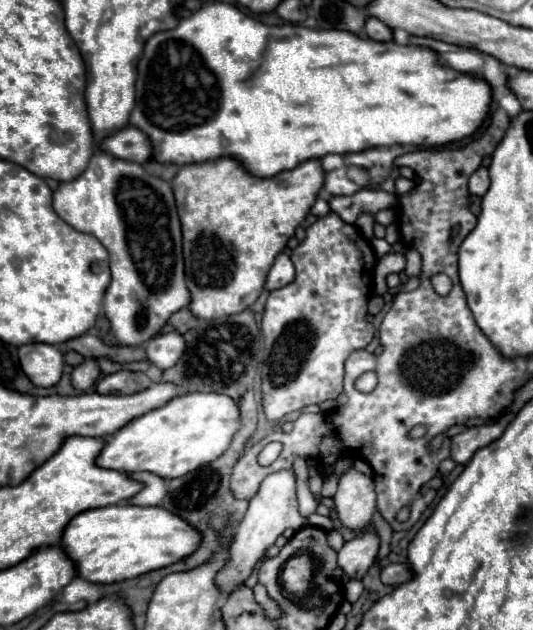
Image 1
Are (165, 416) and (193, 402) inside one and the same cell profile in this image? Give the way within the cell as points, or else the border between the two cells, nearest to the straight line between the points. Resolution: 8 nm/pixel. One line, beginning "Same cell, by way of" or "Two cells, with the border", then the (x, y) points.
Same cell, by way of (179, 405)

